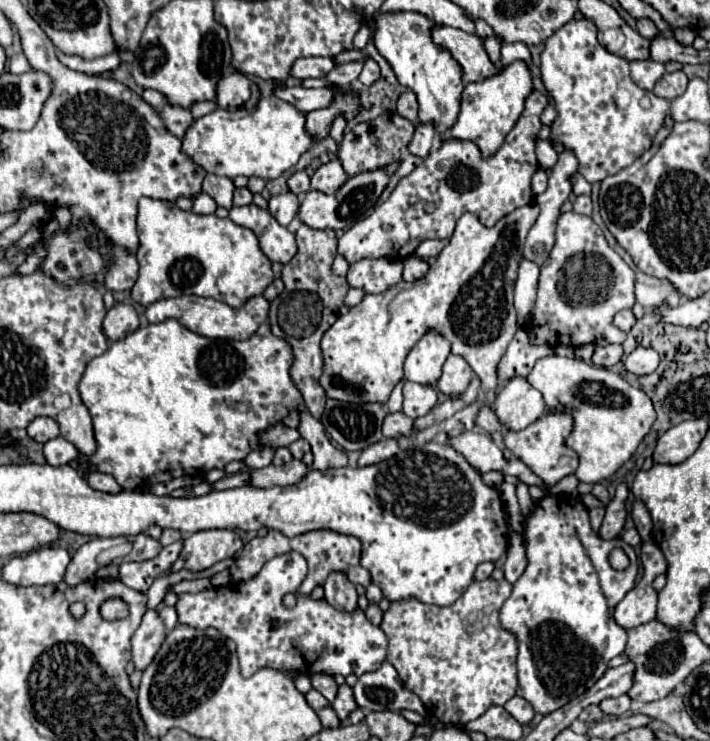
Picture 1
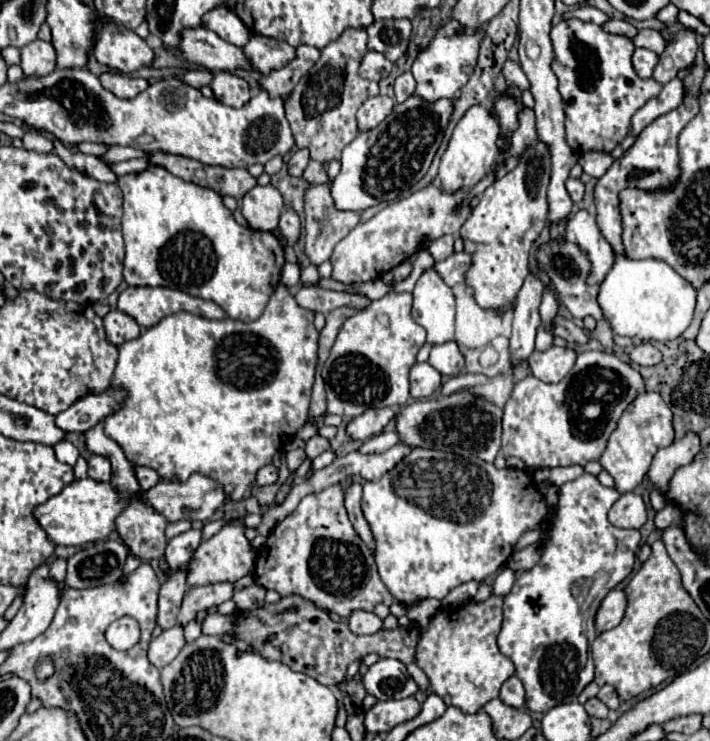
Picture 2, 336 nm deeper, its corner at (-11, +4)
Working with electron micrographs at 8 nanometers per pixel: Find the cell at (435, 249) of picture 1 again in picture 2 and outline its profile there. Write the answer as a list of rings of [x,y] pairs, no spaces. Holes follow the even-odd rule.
[[[442,236],[442,238],[436,238],[430,246],[428,246],[432,258],[436,262],[442,262],[444,258],[448,258],[452,252],[454,252],[454,238],[452,236]]]

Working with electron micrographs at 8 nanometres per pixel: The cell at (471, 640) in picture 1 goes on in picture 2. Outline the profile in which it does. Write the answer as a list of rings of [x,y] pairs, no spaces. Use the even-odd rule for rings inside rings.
[[[490,596],[486,602],[466,606],[450,606],[432,616],[424,628],[416,664],[430,680],[430,690],[438,694],[446,706],[456,706],[464,714],[476,714],[488,700],[498,698],[500,686],[514,674],[514,664],[498,646],[496,636],[502,626],[502,598]]]

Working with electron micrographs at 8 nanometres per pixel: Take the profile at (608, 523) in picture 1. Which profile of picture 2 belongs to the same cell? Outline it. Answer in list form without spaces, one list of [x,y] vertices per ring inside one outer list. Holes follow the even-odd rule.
[[[622,494],[618,502],[610,508],[608,520],[616,528],[642,528],[646,522],[646,506],[638,494]]]

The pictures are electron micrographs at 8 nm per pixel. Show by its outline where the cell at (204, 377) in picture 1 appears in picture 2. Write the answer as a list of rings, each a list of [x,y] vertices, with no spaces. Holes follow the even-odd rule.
[[[282,282],[264,314],[254,322],[208,320],[190,312],[176,312],[120,346],[112,384],[126,388],[128,398],[122,410],[104,420],[104,434],[120,444],[132,464],[154,468],[162,480],[184,482],[190,474],[200,472],[222,484],[228,500],[246,500],[252,496],[256,472],[270,464],[288,438],[290,441],[290,436],[306,424],[316,364],[314,312],[300,308]]]

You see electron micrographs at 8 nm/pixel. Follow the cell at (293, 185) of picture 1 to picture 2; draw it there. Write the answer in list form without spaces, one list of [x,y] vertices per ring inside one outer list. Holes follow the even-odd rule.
[[[298,148],[298,150],[292,154],[292,158],[288,160],[288,172],[290,172],[292,176],[302,176],[302,172],[304,172],[308,160],[310,160],[308,150]]]

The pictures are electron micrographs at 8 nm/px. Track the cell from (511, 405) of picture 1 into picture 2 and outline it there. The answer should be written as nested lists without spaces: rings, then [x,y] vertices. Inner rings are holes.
[[[550,346],[544,352],[534,352],[528,358],[528,364],[536,378],[544,382],[560,382],[572,370],[574,360],[576,360],[574,348]]]

